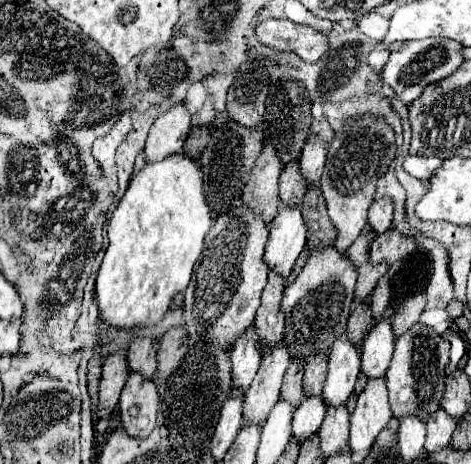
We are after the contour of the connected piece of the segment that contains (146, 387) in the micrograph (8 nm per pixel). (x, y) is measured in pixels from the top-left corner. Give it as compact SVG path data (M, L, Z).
M130 371L118 407L124 429L132 437L148 437L158 413L158 387L154 379L148 379L138 371Z

